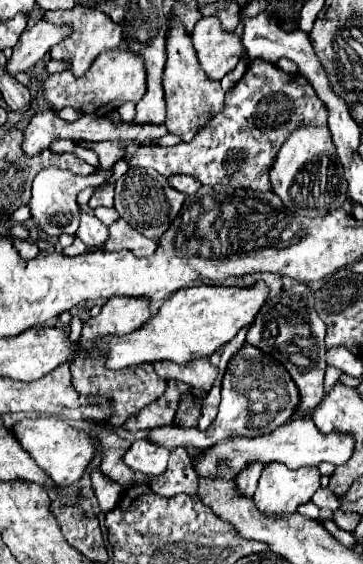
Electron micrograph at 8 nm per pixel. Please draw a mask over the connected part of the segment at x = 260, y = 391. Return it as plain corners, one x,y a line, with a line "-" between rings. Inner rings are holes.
245,343
235,353
235,357
231,357
231,361
227,363
227,371
223,375
223,385
221,385
219,413
215,421
209,425
209,429
193,431
193,429
179,429
179,427
175,429
167,425
167,427
151,429
149,439
167,449
175,449
175,447
207,449
231,437
261,437
285,425
295,413
297,403
299,403
299,391
293,379
289,377
287,369
269,353

